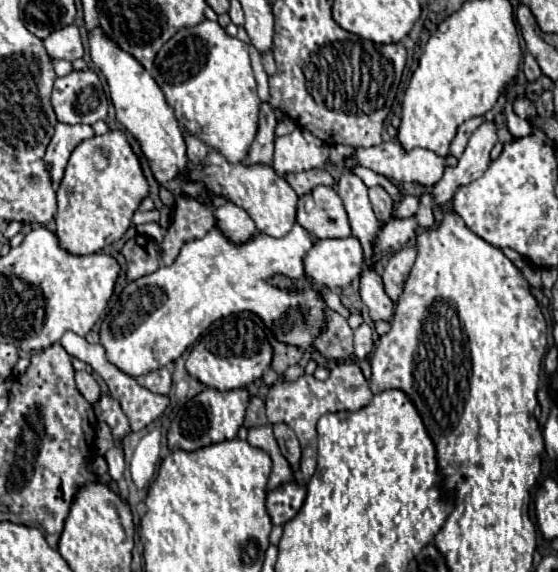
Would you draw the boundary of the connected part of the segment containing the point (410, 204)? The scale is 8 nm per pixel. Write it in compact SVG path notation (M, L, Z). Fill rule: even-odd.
M406 196L402 202L400 202L400 206L396 208L396 212L394 212L394 218L410 218L410 216L414 216L416 214L416 210L418 210L418 206L420 206L420 202L418 202L418 198L416 196Z

